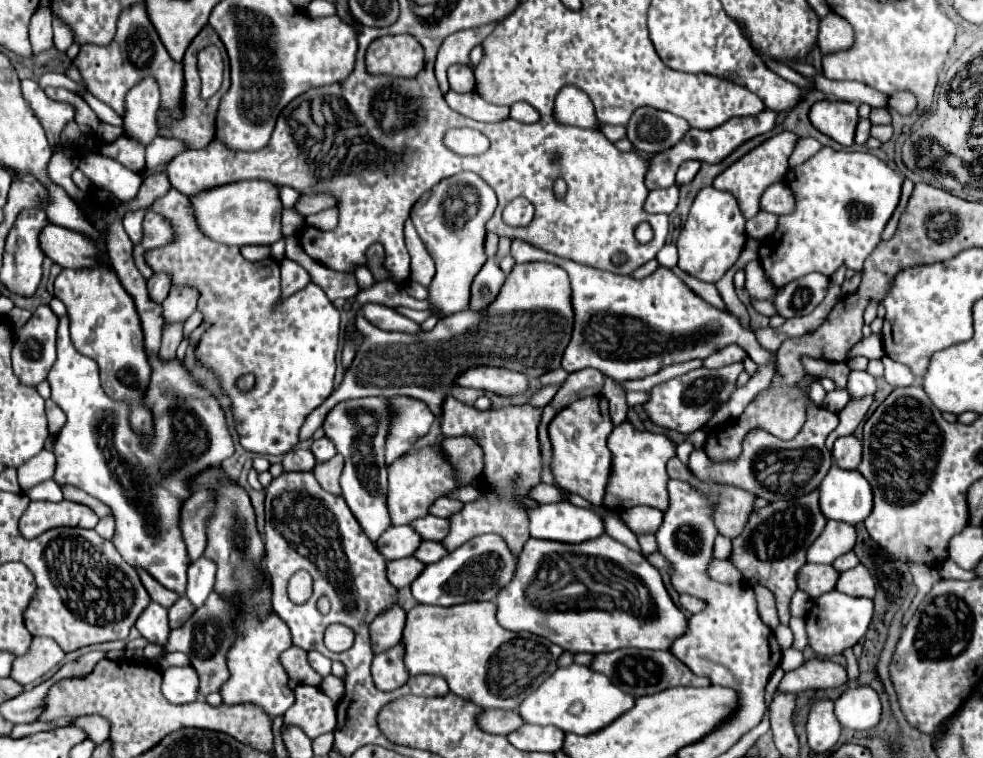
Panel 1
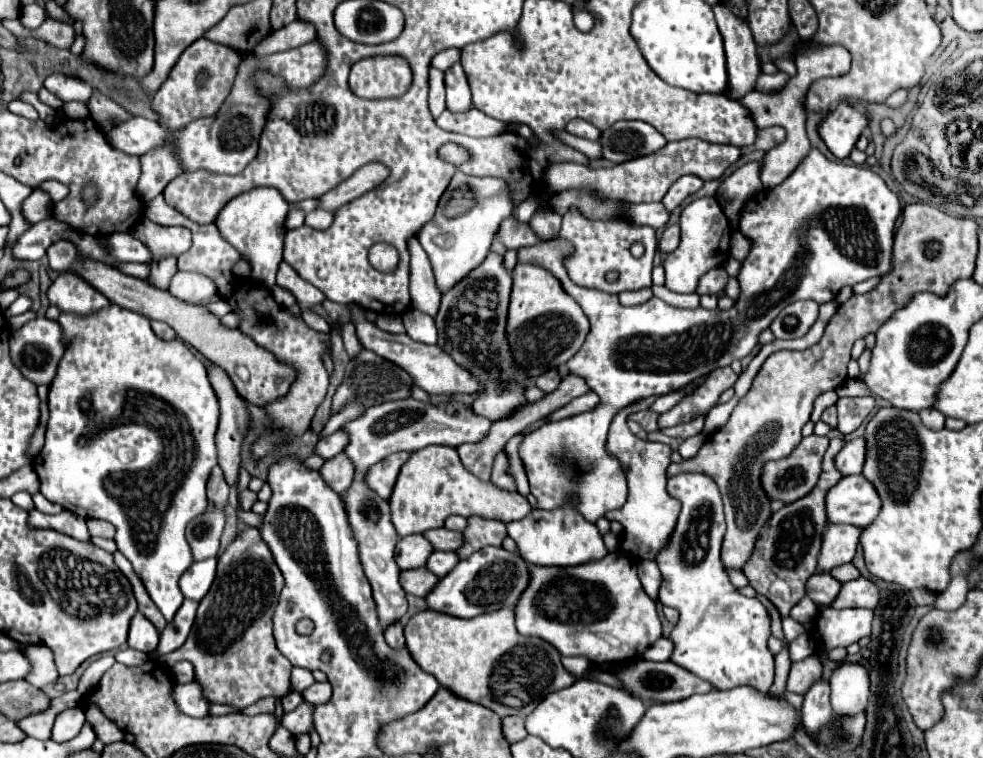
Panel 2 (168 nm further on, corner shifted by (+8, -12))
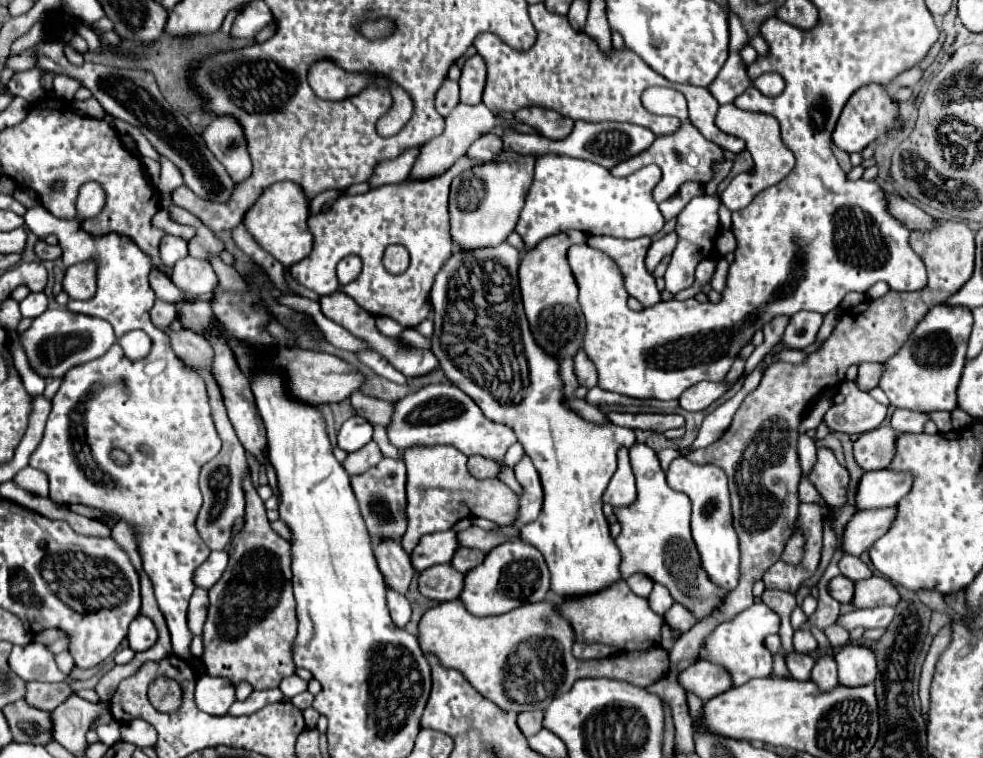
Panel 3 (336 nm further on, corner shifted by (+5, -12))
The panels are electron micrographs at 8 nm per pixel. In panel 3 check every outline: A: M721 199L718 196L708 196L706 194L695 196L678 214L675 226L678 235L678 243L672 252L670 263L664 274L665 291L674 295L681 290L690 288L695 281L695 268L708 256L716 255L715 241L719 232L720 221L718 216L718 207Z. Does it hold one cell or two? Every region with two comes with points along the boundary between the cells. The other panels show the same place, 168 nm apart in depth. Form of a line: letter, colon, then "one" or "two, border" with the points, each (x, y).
A: one

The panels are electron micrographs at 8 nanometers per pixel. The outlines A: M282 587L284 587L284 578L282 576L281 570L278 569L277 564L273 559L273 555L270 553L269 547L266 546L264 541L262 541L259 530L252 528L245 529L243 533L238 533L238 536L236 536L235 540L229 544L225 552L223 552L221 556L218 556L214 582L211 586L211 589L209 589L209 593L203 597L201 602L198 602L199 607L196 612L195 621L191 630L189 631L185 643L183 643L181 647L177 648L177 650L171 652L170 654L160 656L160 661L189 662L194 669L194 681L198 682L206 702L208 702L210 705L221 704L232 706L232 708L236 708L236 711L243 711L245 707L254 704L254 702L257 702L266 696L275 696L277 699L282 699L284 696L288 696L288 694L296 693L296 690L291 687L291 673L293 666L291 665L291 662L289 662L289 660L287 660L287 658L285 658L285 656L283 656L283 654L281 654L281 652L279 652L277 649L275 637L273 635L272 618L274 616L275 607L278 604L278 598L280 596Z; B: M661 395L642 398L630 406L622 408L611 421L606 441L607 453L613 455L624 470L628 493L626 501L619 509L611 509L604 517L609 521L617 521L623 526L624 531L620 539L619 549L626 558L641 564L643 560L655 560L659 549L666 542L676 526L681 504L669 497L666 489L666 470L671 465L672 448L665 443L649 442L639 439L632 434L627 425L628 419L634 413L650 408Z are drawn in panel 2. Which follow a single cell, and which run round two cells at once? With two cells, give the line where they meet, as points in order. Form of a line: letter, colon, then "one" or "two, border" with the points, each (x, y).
A: one
B: one

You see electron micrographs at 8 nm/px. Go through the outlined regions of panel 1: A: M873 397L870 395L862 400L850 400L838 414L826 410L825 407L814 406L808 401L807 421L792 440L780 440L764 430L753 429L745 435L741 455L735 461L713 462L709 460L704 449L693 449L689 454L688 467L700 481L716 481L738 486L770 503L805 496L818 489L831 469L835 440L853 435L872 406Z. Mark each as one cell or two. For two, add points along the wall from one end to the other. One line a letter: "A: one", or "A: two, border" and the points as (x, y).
A: two, border (838, 414), (838, 422), (826, 436), (824, 442), (825, 446), (831, 451)

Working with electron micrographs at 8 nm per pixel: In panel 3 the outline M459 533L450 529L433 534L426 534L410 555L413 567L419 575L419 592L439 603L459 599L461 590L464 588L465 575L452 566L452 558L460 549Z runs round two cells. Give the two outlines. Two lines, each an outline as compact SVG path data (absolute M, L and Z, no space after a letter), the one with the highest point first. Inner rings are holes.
M450 529L426 534L410 555L416 572L421 573L431 566L451 563L460 549L459 533Z
M452 563L431 566L427 570L423 570L419 575L419 592L426 596L426 598L431 598L439 603L459 599L464 584L464 573L456 570L456 567L452 566Z

